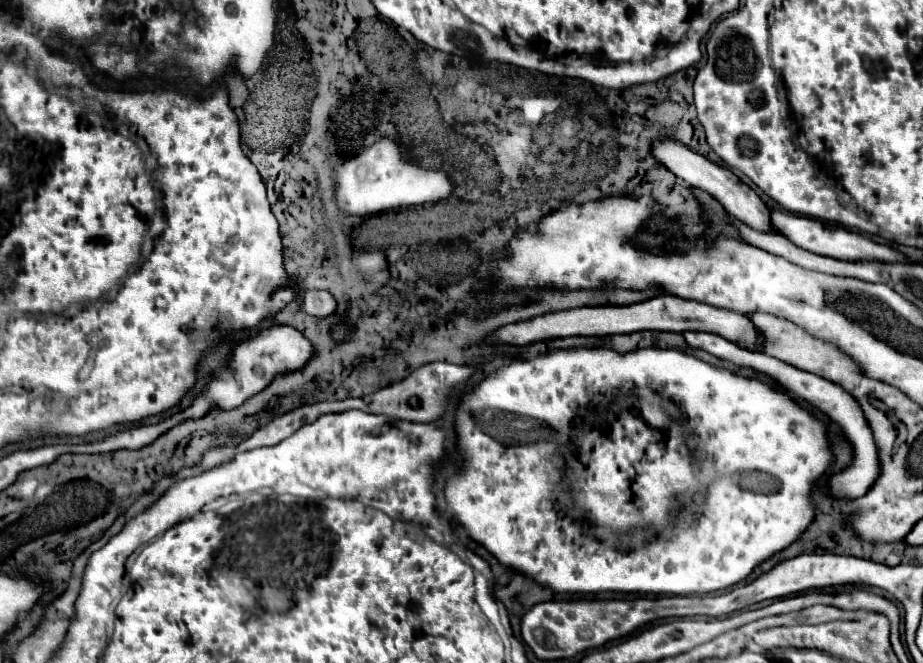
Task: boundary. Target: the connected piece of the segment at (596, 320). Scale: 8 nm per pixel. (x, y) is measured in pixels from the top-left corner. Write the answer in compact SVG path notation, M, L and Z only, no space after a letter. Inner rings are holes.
M658 295L652 299L646 299L636 305L628 307L584 307L584 309L570 309L570 311L560 311L560 313L548 313L542 317L536 317L532 321L516 323L516 325L506 325L492 333L490 341L498 343L512 343L512 345L528 345L540 339L554 339L554 337L568 337L568 335L612 335L612 333L634 333L634 331L644 331L644 329L656 329L656 331L708 331L716 333L732 343L740 343L744 347L754 347L760 343L760 335L752 327L750 319L726 311L726 309L716 309L706 303L698 301L688 301L672 295Z

